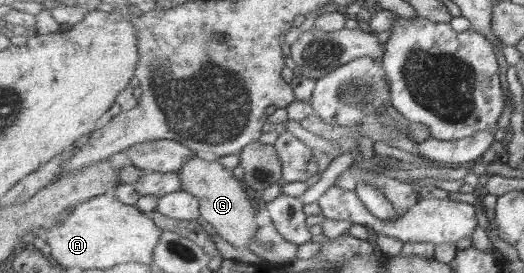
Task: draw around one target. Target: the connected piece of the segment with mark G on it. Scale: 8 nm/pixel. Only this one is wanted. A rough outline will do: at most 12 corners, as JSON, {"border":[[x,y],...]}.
{"border":[[189,158],[180,189],[236,248],[258,229],[255,204],[219,161]]}

